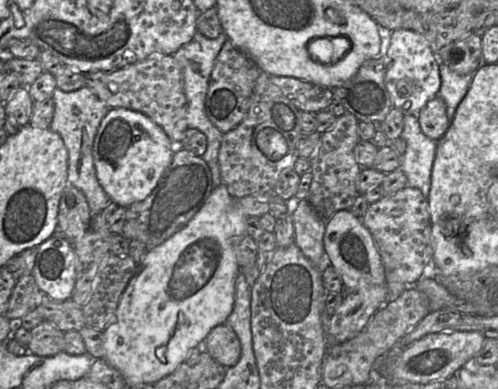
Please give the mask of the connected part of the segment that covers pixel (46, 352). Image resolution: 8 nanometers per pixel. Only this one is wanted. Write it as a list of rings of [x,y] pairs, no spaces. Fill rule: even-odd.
[[[43,321],[30,330],[31,340],[27,348],[37,356],[53,356],[64,351],[64,332],[49,321]]]

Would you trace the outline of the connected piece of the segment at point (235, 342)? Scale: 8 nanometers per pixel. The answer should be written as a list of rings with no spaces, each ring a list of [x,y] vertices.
[[[226,323],[214,327],[206,337],[208,353],[224,367],[235,366],[241,357],[241,343]]]

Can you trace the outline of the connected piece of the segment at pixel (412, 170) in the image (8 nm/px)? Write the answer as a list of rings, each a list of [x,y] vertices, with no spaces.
[[[404,115],[401,136],[407,145],[400,169],[407,177],[407,185],[419,189],[427,199],[431,188],[431,174],[437,142],[423,134],[416,115]]]

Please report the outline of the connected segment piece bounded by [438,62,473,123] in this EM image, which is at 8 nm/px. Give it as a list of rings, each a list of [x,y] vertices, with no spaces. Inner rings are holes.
[[[442,62],[439,64],[439,73],[441,86],[438,95],[446,104],[446,115],[451,123],[458,105],[467,94],[473,74],[458,74]]]

